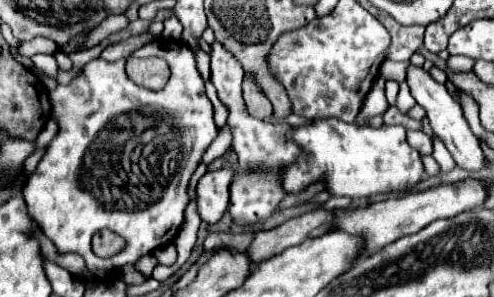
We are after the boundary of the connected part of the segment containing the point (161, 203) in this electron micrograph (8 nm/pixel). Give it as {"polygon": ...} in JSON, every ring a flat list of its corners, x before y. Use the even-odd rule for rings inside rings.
{"polygon":[[154,39,134,53,138,53,138,57,162,57,170,65,172,73,168,85,162,91,138,87,124,73,126,59,108,63,98,57,86,63,70,85,58,85,58,89,50,91,52,115,58,119,60,131,50,141,46,155,22,187,28,213,36,219,42,233,60,253,82,255,88,271,98,279,106,279,126,263,134,265,140,257,144,257,144,253,152,253,156,247,168,245,176,239,188,205,186,189,190,175,196,171,204,151,218,133,212,103,206,97,204,81,188,45,170,39],[100,229,118,233,126,241,126,249,110,259,96,257,90,249,90,241]]}

